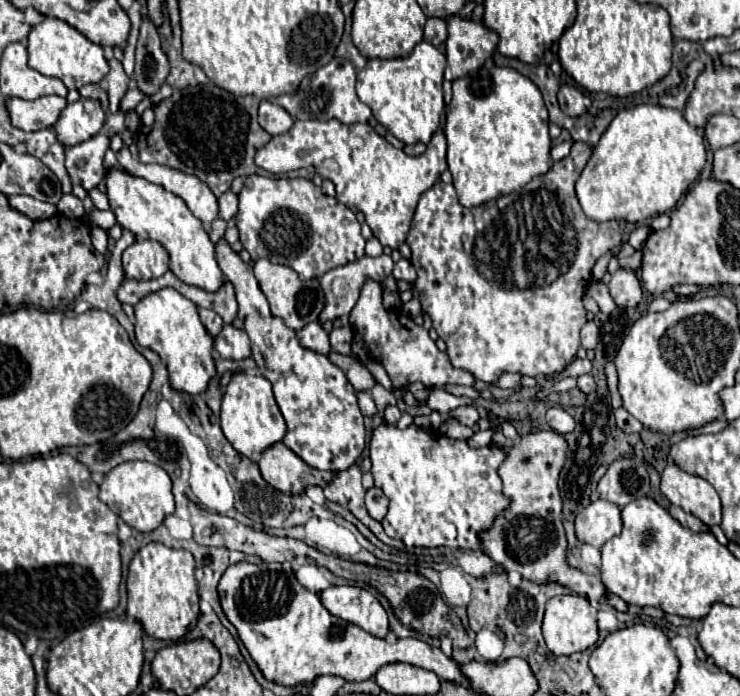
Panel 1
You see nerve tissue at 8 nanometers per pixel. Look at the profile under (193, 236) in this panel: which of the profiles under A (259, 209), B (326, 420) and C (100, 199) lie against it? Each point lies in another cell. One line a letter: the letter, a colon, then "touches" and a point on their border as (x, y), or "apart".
A: apart
B: touches (217, 262)
C: touches (108, 201)

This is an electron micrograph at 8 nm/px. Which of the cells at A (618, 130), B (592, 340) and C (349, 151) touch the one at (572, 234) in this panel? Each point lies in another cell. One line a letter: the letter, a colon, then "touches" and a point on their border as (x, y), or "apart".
A: touches (579, 201)
B: touches (580, 332)
C: touches (416, 206)

